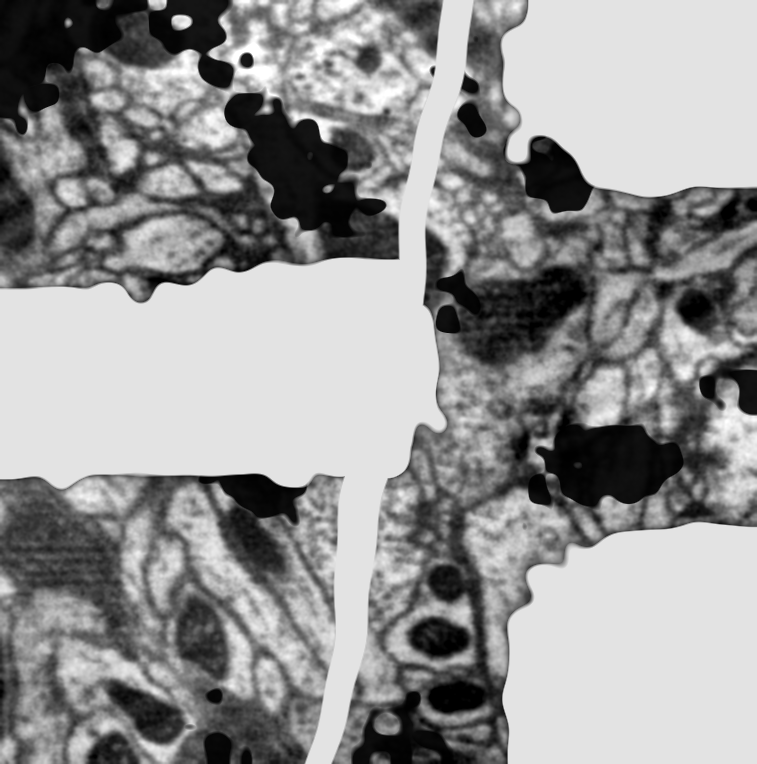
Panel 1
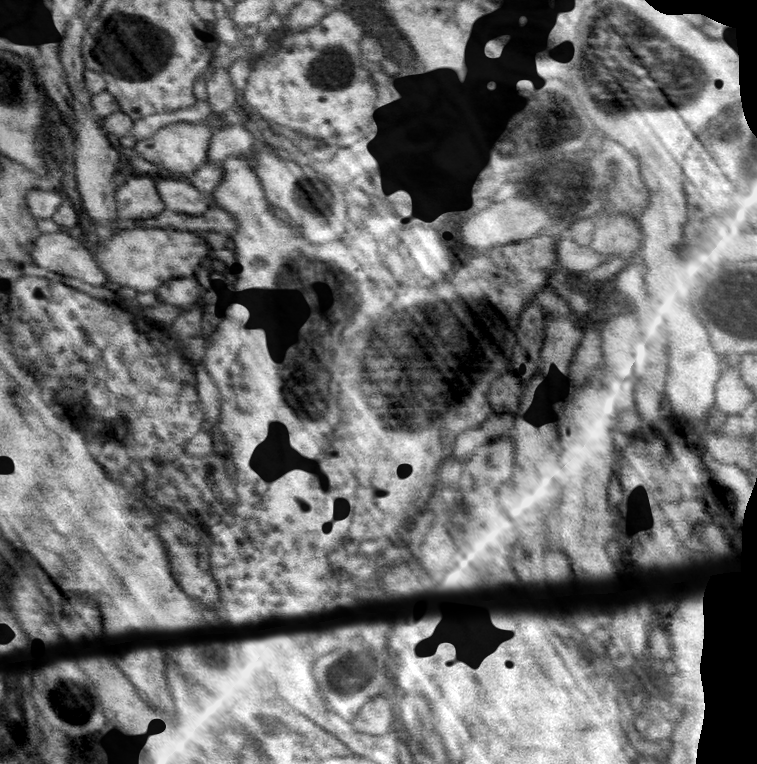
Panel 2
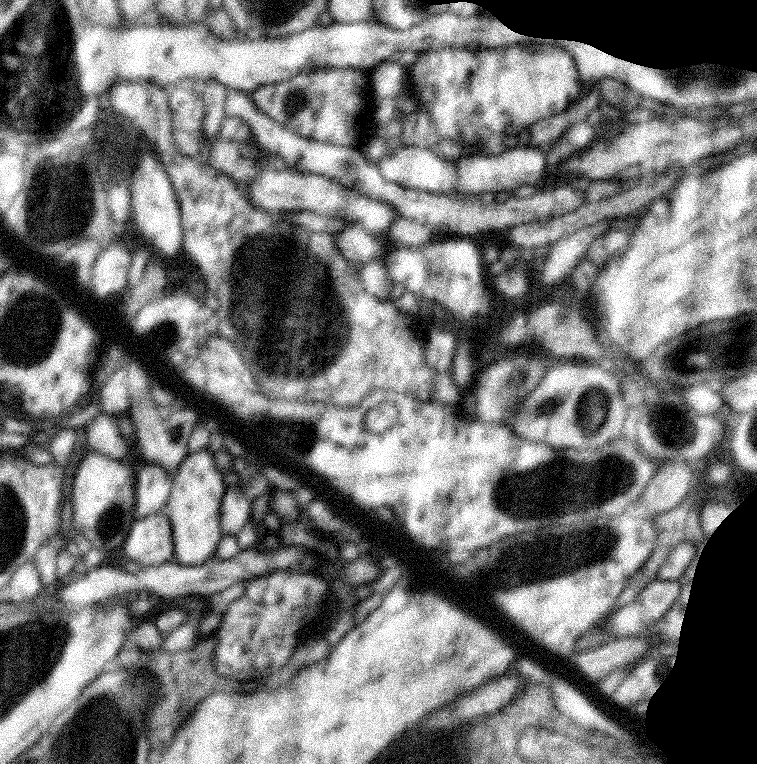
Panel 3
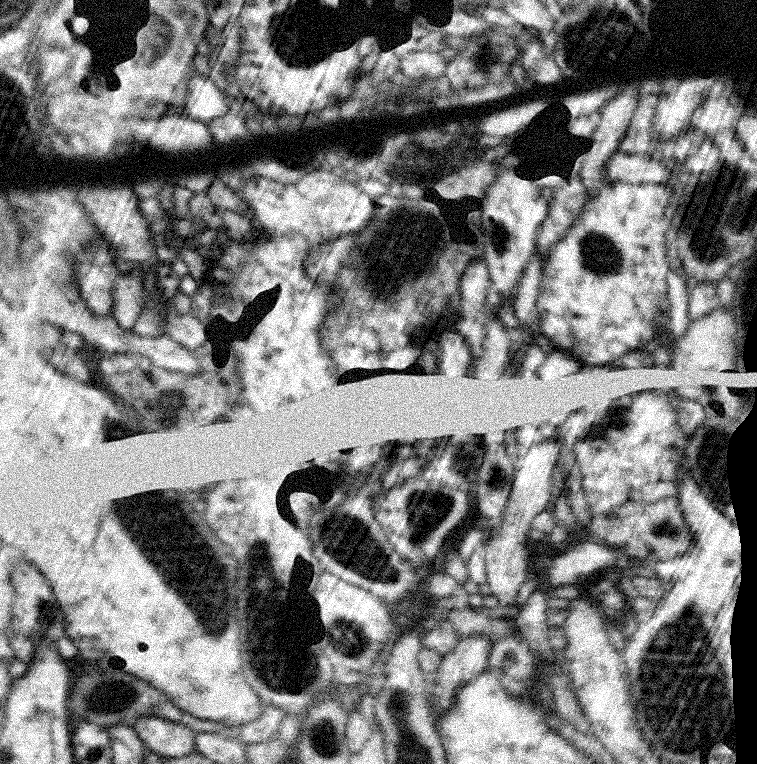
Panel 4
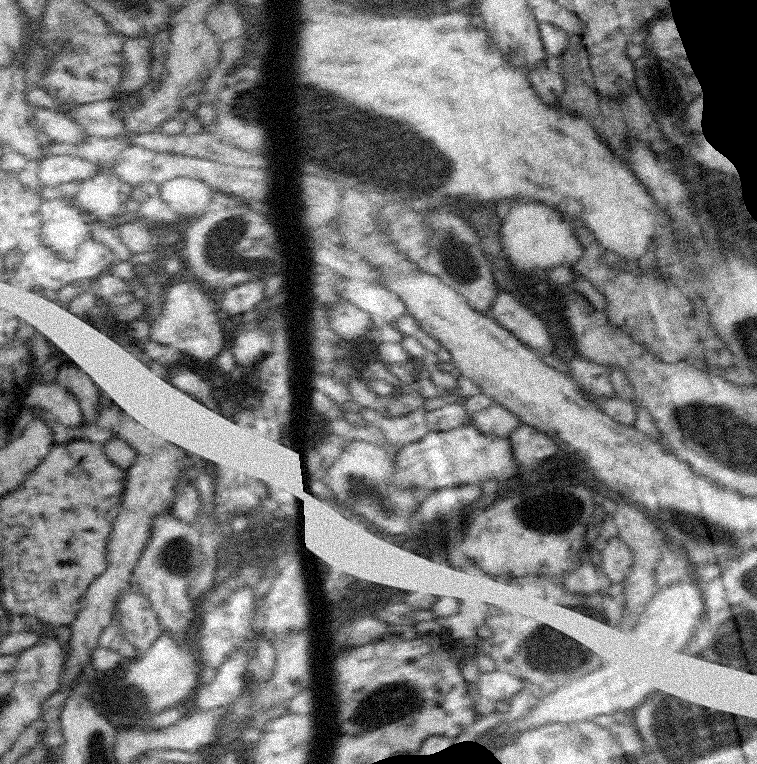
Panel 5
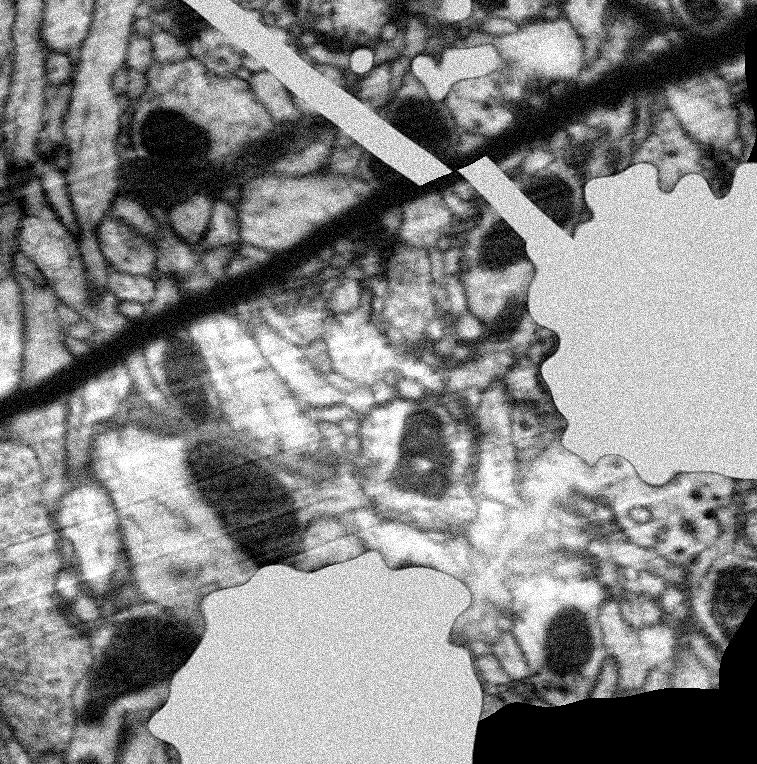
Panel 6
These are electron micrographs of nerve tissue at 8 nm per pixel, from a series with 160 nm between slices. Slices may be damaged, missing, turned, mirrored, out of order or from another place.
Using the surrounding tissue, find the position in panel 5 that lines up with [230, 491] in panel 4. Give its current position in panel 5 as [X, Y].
[327, 217]

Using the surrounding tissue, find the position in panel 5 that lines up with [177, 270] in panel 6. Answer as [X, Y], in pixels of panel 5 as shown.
[525, 388]

